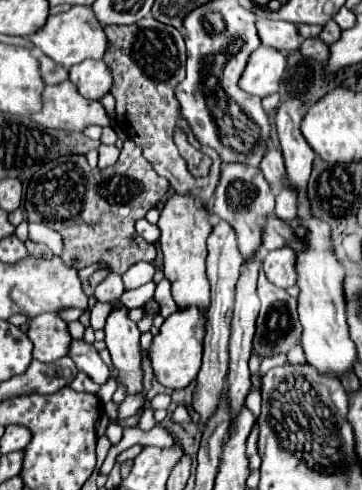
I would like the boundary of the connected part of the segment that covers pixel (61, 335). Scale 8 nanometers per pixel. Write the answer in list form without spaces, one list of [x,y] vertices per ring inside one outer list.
[[[42,313],[30,321],[28,337],[34,343],[34,359],[58,361],[70,351],[72,335],[68,323],[58,313]]]

